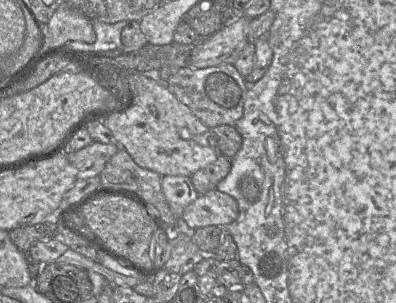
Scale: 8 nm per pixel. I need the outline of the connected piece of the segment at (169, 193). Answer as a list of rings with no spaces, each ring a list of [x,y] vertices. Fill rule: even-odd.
[[[163,176],[161,186],[172,213],[177,219],[180,219],[180,226],[182,226],[185,208],[195,201],[199,194],[190,177],[187,176]]]

